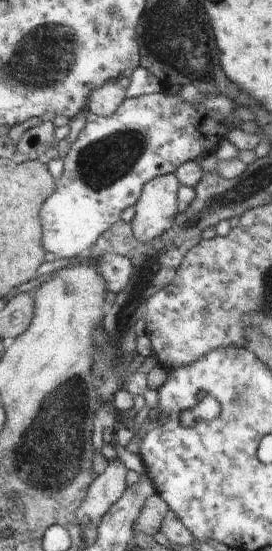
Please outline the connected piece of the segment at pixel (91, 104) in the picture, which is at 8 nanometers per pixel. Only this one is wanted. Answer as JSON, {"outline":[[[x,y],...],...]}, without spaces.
{"outline":[[[107,81],[93,89],[87,102],[87,111],[102,116],[111,116],[126,98],[126,90],[119,81]]]}

